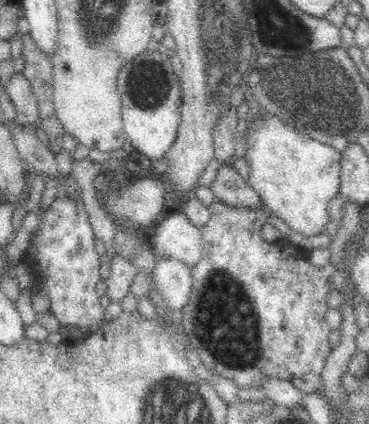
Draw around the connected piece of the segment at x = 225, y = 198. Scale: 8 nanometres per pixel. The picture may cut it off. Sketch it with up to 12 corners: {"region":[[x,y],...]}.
{"region":[[233,165],[210,185],[215,201],[261,208],[259,194]]}

